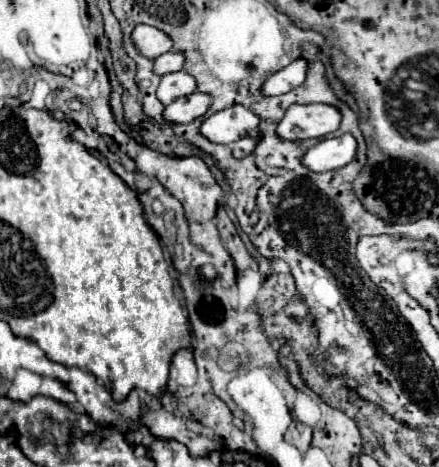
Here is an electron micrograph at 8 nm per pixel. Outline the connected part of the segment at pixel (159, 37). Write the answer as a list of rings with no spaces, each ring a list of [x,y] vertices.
[[[137,24],[137,28],[131,34],[133,44],[137,48],[137,52],[149,60],[155,60],[157,56],[165,54],[171,50],[173,42],[169,40],[169,36],[165,36],[161,30],[147,26],[147,24]]]

